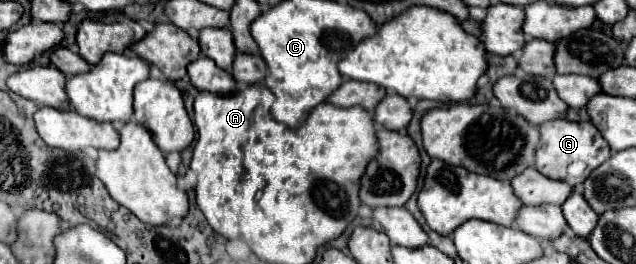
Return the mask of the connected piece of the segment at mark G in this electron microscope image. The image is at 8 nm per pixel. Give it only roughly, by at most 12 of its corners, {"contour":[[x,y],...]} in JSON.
{"contour":[[592,122],[540,128],[536,170],[582,184],[612,150]]}

